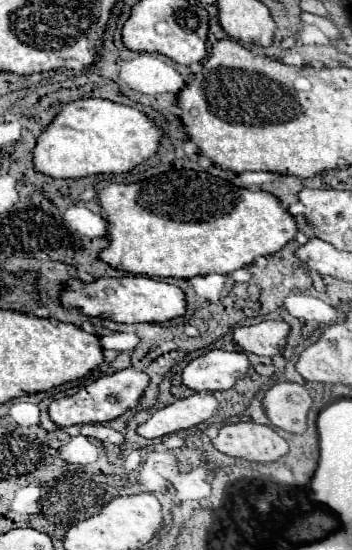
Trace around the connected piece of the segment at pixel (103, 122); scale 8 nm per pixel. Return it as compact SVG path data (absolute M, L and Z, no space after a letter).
M79 99L67 103L49 129L41 133L33 149L33 163L37 171L55 179L75 179L99 173L119 175L151 159L159 149L159 141L161 129L137 107L107 99Z

